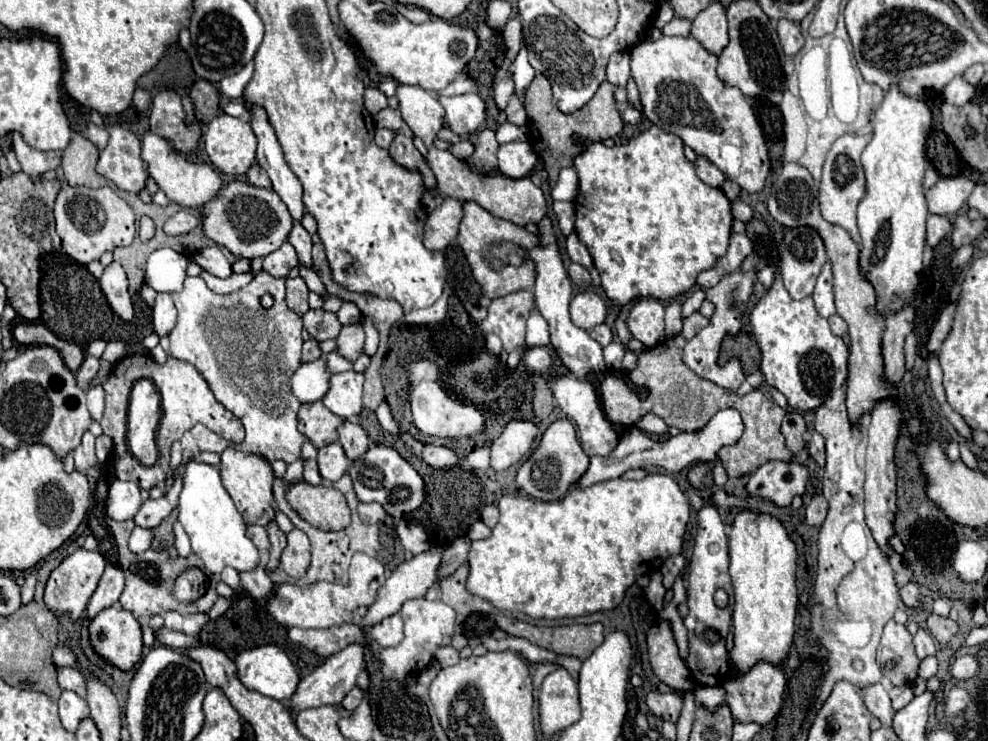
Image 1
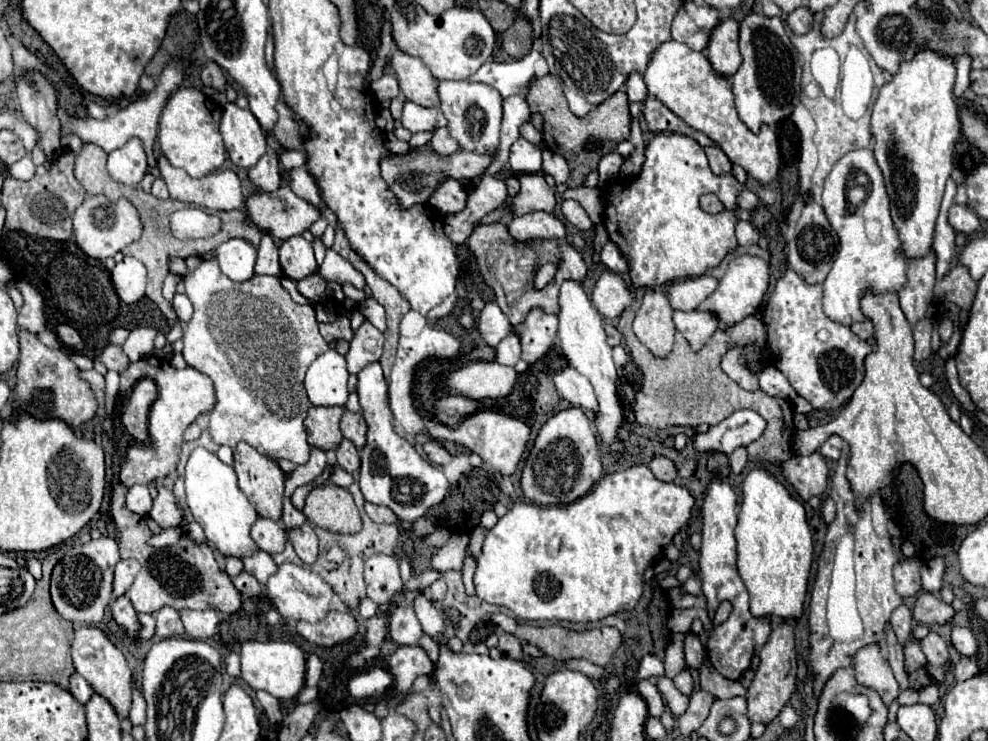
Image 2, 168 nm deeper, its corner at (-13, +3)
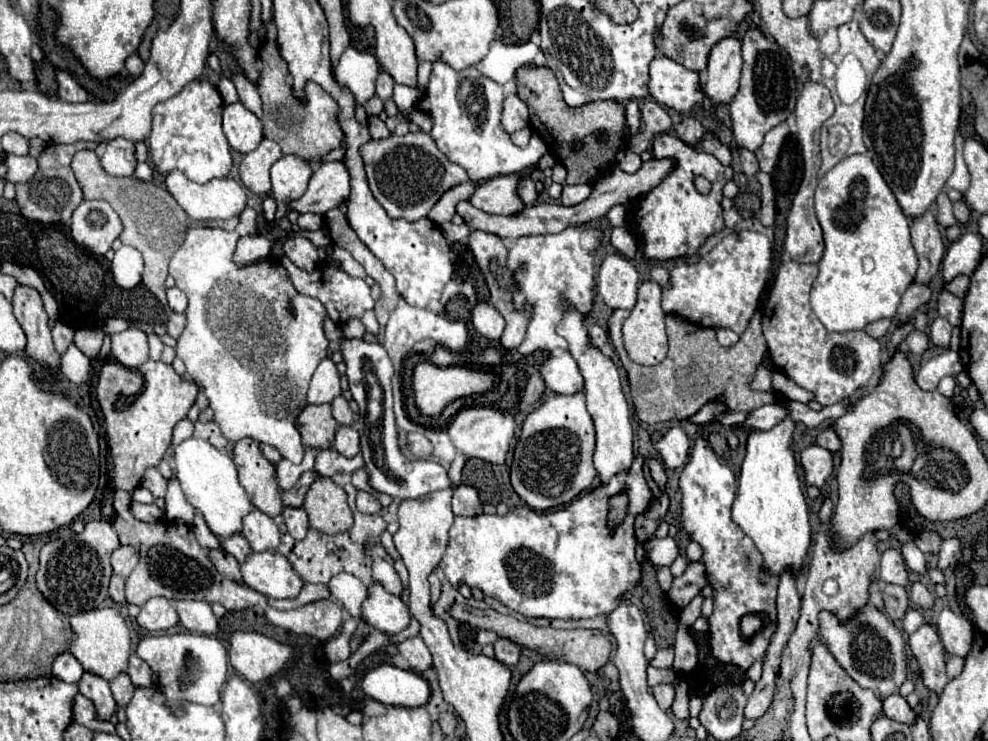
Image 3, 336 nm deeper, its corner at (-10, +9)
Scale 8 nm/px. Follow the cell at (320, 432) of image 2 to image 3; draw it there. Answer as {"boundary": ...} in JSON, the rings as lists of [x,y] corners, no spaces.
{"boundary":[[[308,404],[302,414],[296,418],[296,428],[302,436],[302,444],[310,448],[332,448],[336,434],[336,420],[332,418],[330,404]]]}

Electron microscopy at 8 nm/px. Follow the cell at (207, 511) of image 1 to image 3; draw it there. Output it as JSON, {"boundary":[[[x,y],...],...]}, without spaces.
{"boundary":[[[188,438],[174,448],[176,476],[188,502],[202,512],[208,528],[218,536],[232,536],[242,530],[242,518],[254,510],[250,498],[238,482],[236,466],[228,454],[222,454],[206,440]]]}

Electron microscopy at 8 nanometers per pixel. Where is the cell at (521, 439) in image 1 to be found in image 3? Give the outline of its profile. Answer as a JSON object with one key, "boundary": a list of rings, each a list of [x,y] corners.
{"boundary":[[[462,408],[456,418],[452,418],[448,434],[458,452],[462,452],[466,458],[480,458],[490,464],[504,464],[510,442],[514,438],[514,428],[516,424],[512,414],[494,408]]]}

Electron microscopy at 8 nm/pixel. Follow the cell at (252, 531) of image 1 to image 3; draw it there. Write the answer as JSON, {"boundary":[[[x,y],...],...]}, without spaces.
{"boundary":[[[254,508],[250,514],[244,516],[242,524],[244,524],[242,536],[248,540],[254,552],[276,550],[276,546],[280,544],[282,534],[278,530],[278,524],[272,518],[268,518],[264,512]]]}

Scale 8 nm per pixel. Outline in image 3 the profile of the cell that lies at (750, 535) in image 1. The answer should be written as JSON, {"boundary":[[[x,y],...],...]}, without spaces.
{"boundary":[[[790,418],[768,432],[748,432],[746,456],[738,480],[738,496],[732,506],[732,520],[762,552],[764,570],[770,574],[782,574],[784,570],[798,572],[810,546],[808,506],[796,472],[792,434],[794,422]]]}

